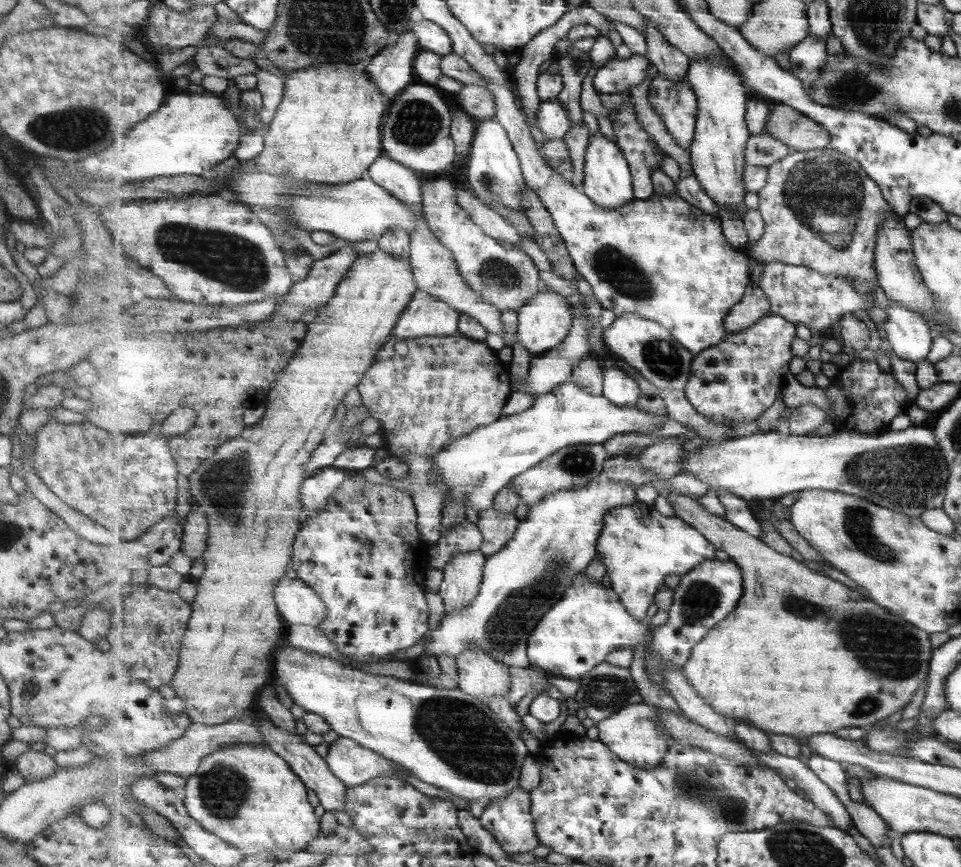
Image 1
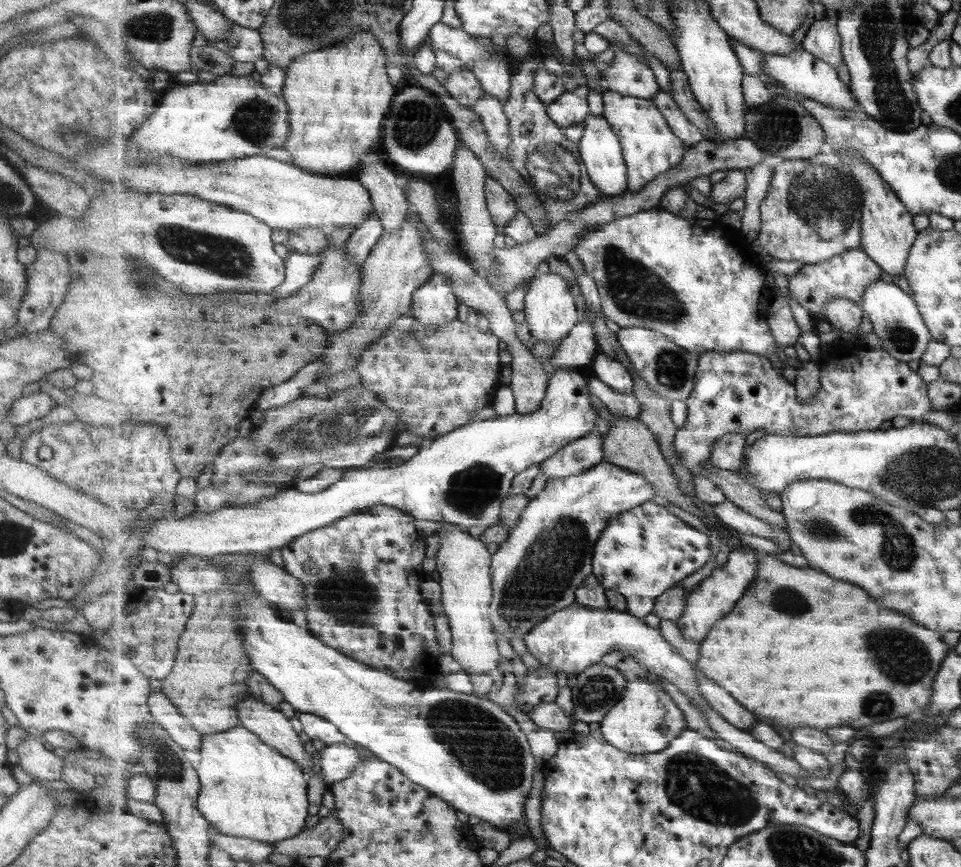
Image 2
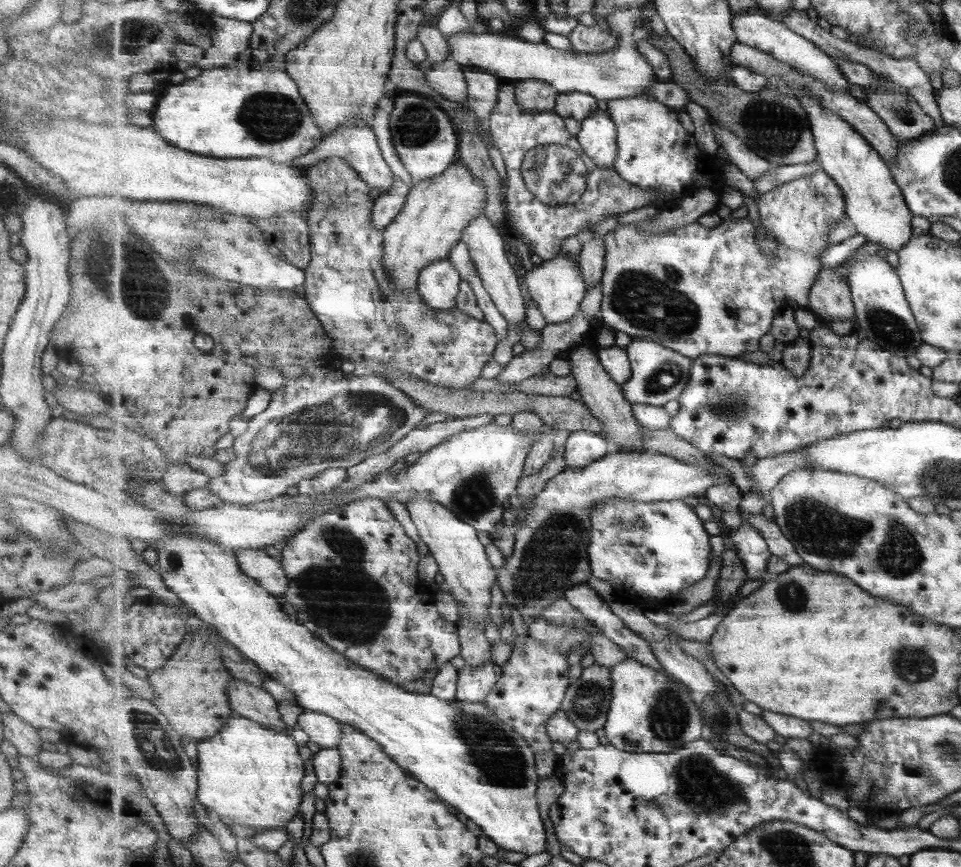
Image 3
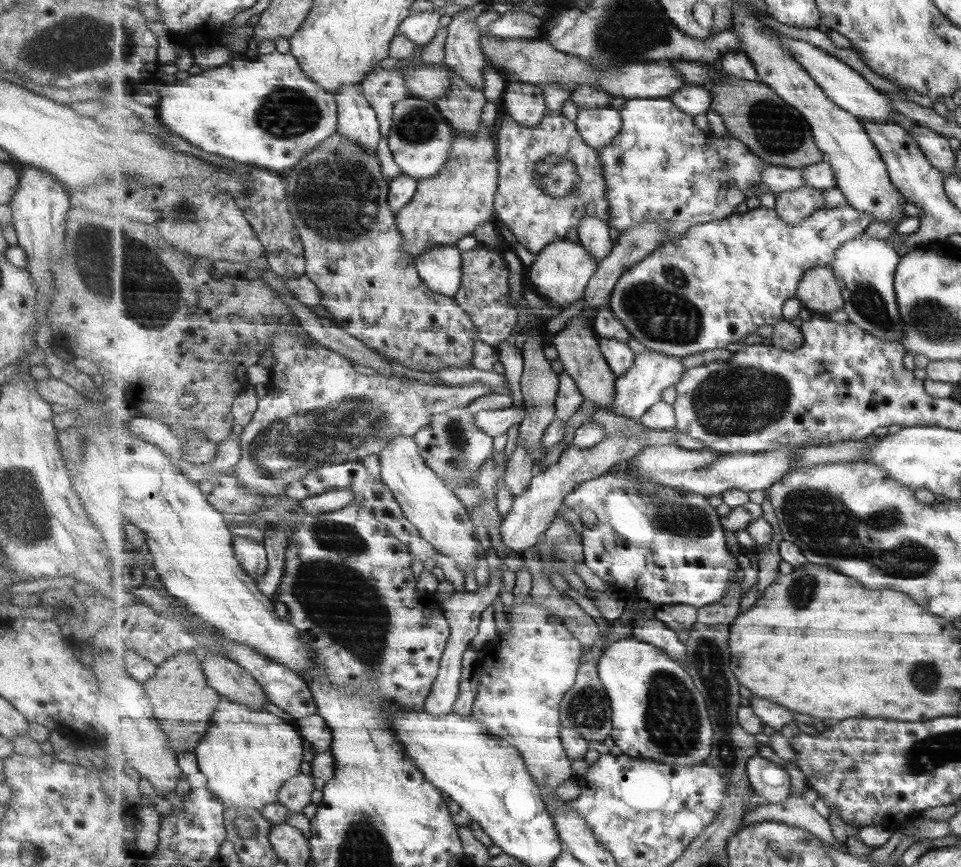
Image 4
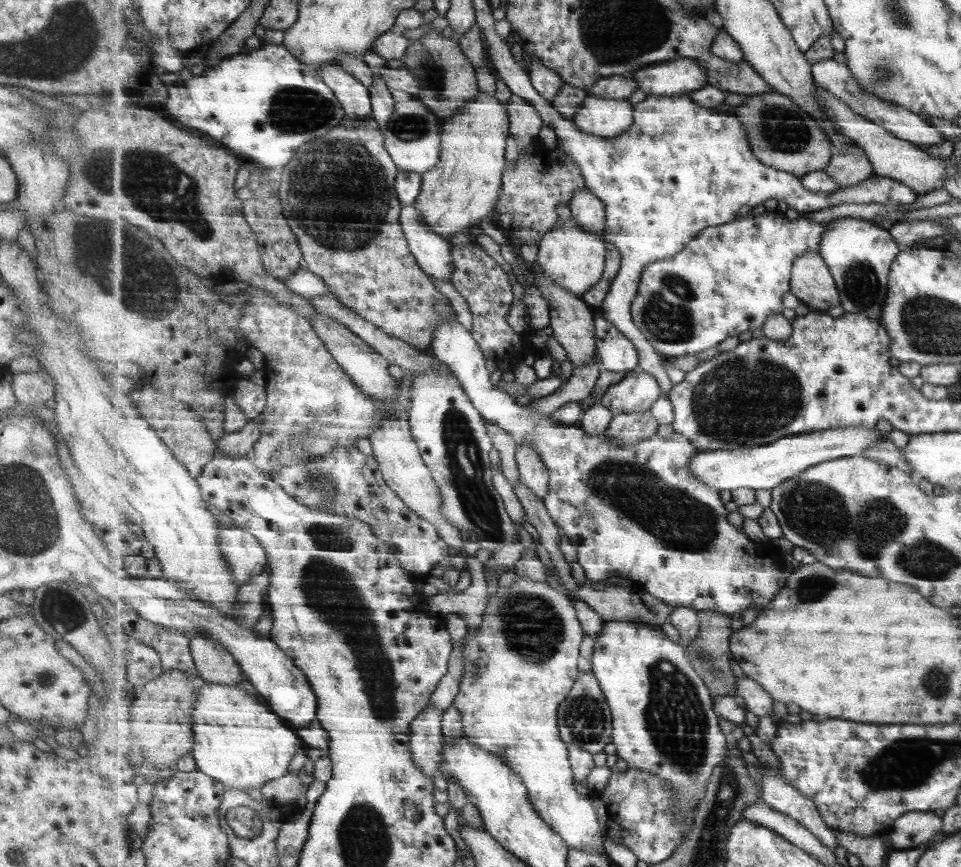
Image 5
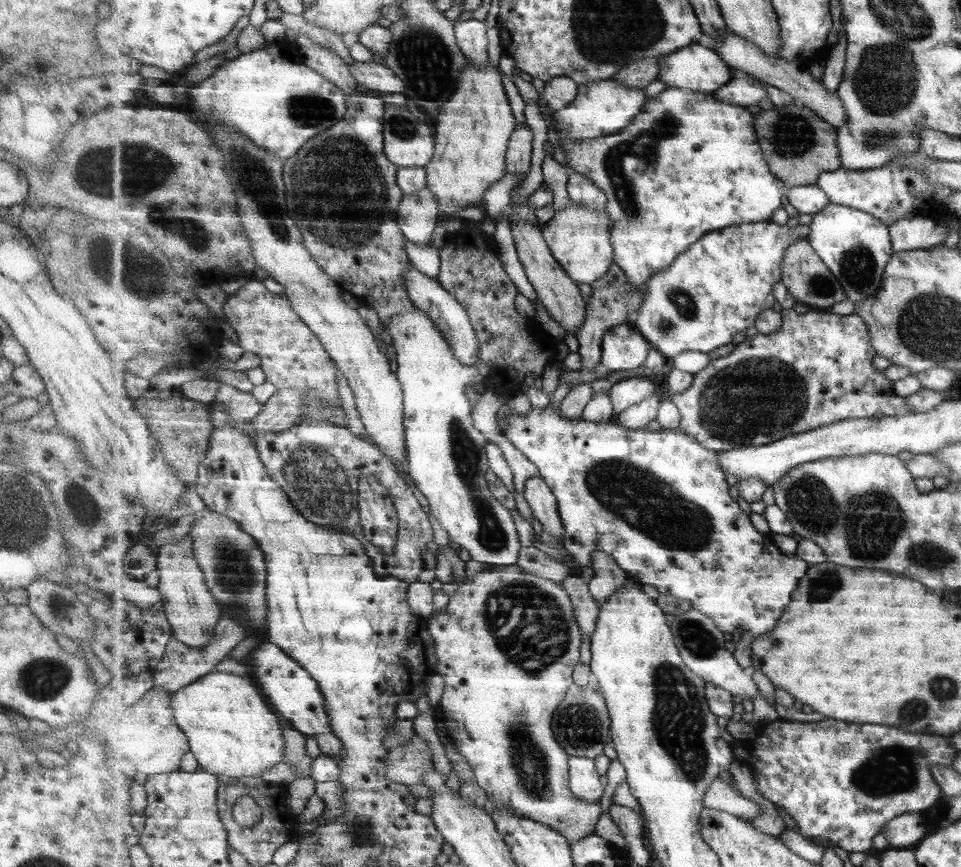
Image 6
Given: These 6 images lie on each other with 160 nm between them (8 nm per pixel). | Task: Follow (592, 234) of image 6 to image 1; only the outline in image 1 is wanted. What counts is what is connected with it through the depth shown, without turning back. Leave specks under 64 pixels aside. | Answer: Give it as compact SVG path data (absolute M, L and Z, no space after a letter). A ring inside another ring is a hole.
M542 286L540 293L527 305L523 306L518 313L517 337L518 342L526 348L530 358L548 353L564 342L572 332L574 315L569 311L568 302L571 298L561 296L553 289Z

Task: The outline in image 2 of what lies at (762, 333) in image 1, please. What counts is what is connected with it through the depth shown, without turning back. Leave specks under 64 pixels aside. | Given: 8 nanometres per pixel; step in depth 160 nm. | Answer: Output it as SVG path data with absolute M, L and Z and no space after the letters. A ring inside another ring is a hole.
M862 339L849 344L838 340L832 344L833 351L823 357L822 387L812 402L804 404L797 398L796 385L791 385L777 369L769 357L752 352L715 352L700 355L696 372L695 388L686 401L688 419L685 428L677 431L675 437L676 454L680 463L691 471L696 471L700 464L709 461L713 446L720 436L726 434L744 434L749 436L757 428L764 428L766 435L781 436L817 436L836 432L857 433L863 430L879 430L887 427L897 416L905 416L912 422L919 422L921 417L932 411L932 403L927 395L927 384L917 371L911 370L907 362L901 362L884 349L869 350Z

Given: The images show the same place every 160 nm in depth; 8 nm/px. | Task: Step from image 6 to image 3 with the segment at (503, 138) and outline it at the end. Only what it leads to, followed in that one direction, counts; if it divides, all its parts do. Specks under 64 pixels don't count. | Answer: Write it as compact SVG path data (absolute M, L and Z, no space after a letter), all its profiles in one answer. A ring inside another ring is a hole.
M460 157L444 174L433 177L431 180L421 180L421 182L415 184L411 188L411 194L405 202L403 211L384 232L383 262L386 273L390 276L392 286L396 290L418 290L420 272L426 266L448 258L453 246L462 240L469 222L475 219L477 215L485 214L485 208L487 208L487 193L483 189L483 183L471 174L471 171L468 167L465 167L465 163Z

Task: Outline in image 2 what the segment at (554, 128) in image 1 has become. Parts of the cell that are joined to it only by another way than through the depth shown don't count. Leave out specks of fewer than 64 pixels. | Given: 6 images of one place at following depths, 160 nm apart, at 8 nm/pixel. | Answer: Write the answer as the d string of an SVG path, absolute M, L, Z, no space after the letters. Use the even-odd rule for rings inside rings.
M587 85L577 86L574 91L567 91L555 102L548 105L548 115L557 123L559 128L583 123L589 114L587 102L589 88Z

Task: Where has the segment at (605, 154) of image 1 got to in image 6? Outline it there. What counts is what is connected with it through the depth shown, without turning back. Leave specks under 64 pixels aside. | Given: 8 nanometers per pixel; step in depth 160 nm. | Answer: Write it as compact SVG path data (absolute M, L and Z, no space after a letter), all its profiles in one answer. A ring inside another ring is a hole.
M614 79L582 84L580 85L577 98L567 108L554 111L556 121L558 122L557 136L559 136L559 140L567 137L570 139L596 139L603 135L620 133L632 124L638 114L643 112L645 103L648 100L649 97L645 96L643 88L631 88L626 84L620 84L620 82Z

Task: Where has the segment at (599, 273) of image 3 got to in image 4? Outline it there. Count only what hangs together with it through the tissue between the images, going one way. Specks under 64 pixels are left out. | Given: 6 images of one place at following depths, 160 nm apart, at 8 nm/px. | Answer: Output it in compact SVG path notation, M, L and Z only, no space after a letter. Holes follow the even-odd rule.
M590 216L586 218L578 229L578 237L581 245L585 247L589 254L597 261L601 262L611 254L612 248L615 246L611 240L611 230L607 223L603 223L600 218Z

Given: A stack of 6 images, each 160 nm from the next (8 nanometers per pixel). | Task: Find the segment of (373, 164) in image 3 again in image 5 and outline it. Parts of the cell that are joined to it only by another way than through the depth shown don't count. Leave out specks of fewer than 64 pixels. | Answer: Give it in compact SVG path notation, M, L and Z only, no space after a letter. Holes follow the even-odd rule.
M332 62L319 69L321 77L328 83L335 96L340 100L347 117L356 117L356 120L367 120L373 114L371 108L371 94L368 88L353 78L339 63Z

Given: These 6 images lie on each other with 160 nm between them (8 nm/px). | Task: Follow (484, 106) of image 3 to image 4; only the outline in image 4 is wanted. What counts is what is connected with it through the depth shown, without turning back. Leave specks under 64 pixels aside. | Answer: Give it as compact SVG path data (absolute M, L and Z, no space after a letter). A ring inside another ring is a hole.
M485 4L471 6L451 18L448 25L444 64L460 74L473 88L485 88L485 66L489 64L482 49L482 31L477 29L475 18L490 10Z

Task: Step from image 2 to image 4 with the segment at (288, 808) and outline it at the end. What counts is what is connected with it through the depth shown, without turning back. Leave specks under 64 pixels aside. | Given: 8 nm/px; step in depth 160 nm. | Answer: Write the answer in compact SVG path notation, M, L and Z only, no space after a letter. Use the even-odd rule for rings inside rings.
M222 697L217 713L213 715L213 724L200 745L195 749L198 756L200 771L208 780L208 788L223 801L227 808L244 810L255 808L258 811L267 804L278 802L279 792L287 781L301 774L305 752L304 738L297 728L296 723L287 723L279 716L273 716L265 710L253 711L245 705L231 702L227 697Z

